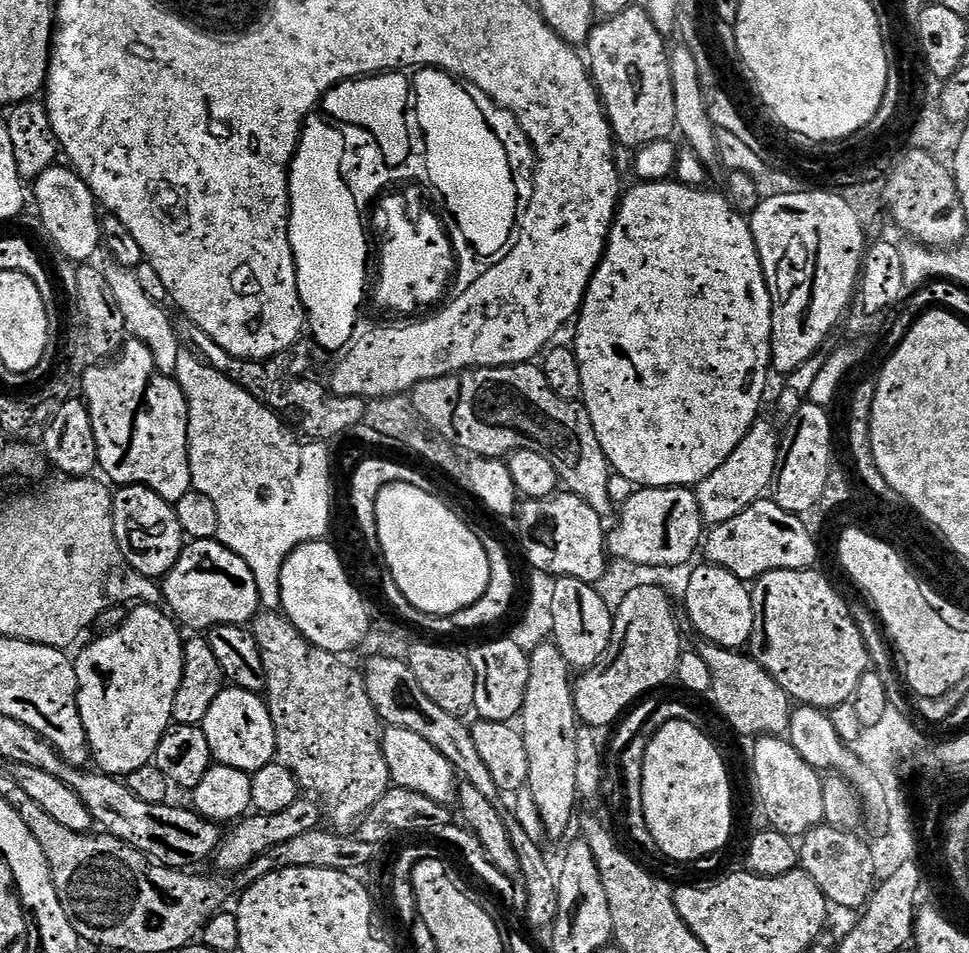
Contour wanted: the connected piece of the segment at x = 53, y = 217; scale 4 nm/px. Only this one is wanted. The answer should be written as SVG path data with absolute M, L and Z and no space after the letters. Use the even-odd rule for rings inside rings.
M53 166L47 168L40 176L36 177L36 212L52 239L52 244L68 260L75 262L88 262L93 259L99 248L102 248L102 224L96 221L98 205L92 192L88 189L80 176L72 171L71 167Z

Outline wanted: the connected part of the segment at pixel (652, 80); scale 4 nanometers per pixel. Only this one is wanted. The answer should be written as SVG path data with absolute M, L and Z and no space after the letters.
M636 11L597 23L586 41L590 79L596 85L613 137L631 150L655 140L668 140L676 128L672 69L668 67L665 37L652 25L647 11Z

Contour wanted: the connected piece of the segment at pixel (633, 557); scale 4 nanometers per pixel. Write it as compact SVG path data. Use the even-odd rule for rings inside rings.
M641 487L624 504L616 529L606 536L606 548L615 558L644 567L668 567L686 563L702 544L702 521L695 491L691 487Z

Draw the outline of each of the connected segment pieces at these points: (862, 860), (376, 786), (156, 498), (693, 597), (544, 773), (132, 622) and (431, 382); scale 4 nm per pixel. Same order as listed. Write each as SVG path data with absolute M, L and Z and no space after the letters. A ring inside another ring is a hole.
M823 823L804 833L798 844L798 864L804 873L822 890L829 905L863 909L874 891L874 877L869 845L863 844L852 830L833 828Z
M264 610L257 615L256 619L250 625L252 637L256 640L256 645L260 651L262 658L262 666L264 667L264 686L266 689L266 703L270 710L270 718L274 722L274 734L276 735L276 754L279 763L292 771L292 777L296 779L297 785L301 789L304 788L305 793L316 794L312 792L321 792L324 795L323 803L336 811L336 816L340 820L356 820L367 817L375 804L377 804L385 794L387 794L390 787L390 777L388 774L388 766L384 761L383 750L381 748L381 733L382 721L376 715L376 707L370 702L368 693L364 689L363 683L359 679L352 677L352 672L343 664L341 657L334 652L327 652L318 646L314 646L308 641L300 631L290 621L287 616L281 614L276 610Z
M124 486L119 492L112 497L112 521L122 554L127 556L132 571L140 573L141 577L164 578L178 562L186 545L186 535L175 507L149 488Z
M707 562L696 566L686 596L682 599L682 606L688 611L689 622L704 635L703 639L707 643L740 650L751 636L753 639L754 617L751 591L749 585L734 574L730 574L730 570Z
M555 643L537 645L530 652L524 709L518 717L529 762L526 788L532 793L532 801L544 823L544 836L552 840L560 840L567 834L568 827L572 824L572 811L578 807L574 735L578 728L578 718L572 707L572 688L570 680L568 684L568 673L569 664Z
M143 604L136 606L141 606L141 608L134 609L125 618L124 625L121 628L116 628L113 632L108 632L105 636L98 637L93 644L86 645L81 650L80 657L75 657L74 660L76 666L76 705L80 711L85 737L88 740L88 750L94 764L96 760L95 767L106 776L127 778L134 770L142 770L142 766L153 763L159 743L163 740L164 732L173 723L172 707L180 685L180 674L184 669L184 640L182 635L180 636L181 629L178 627L177 621L167 611L159 612L158 609L151 608L148 604Z
M539 363L507 364L497 368L466 368L463 372L452 372L449 376L430 378L411 389L410 399L416 408L416 416L437 437L443 438L457 449L465 448L472 456L504 458L518 450L542 454L542 458L546 458L546 462L554 466L559 483L569 493L588 503L600 517L608 516L607 512L612 508L611 502L608 501L610 465L592 432L592 423L579 403L558 398L558 394L550 390Z

